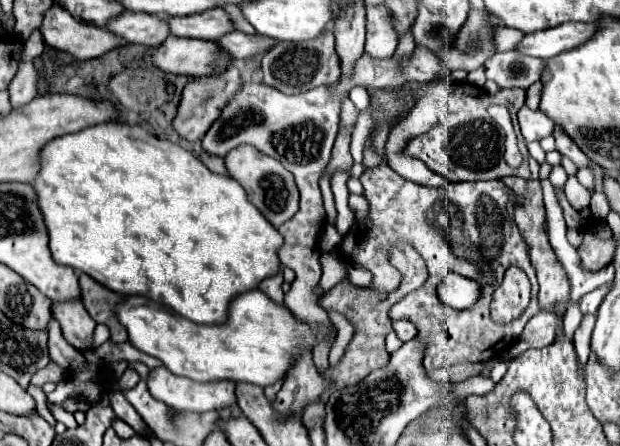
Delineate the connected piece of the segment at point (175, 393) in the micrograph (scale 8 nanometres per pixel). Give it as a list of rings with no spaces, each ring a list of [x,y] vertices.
[[[164,366],[150,372],[148,388],[156,400],[186,412],[224,410],[236,404],[234,382],[194,382],[168,372]]]

